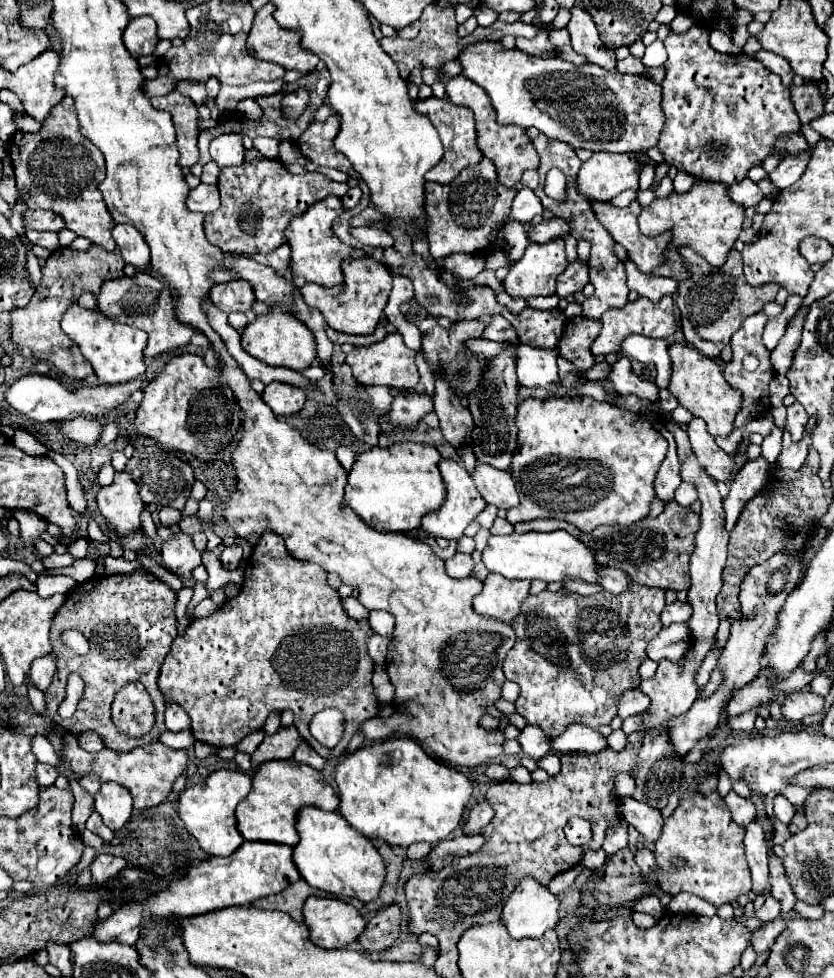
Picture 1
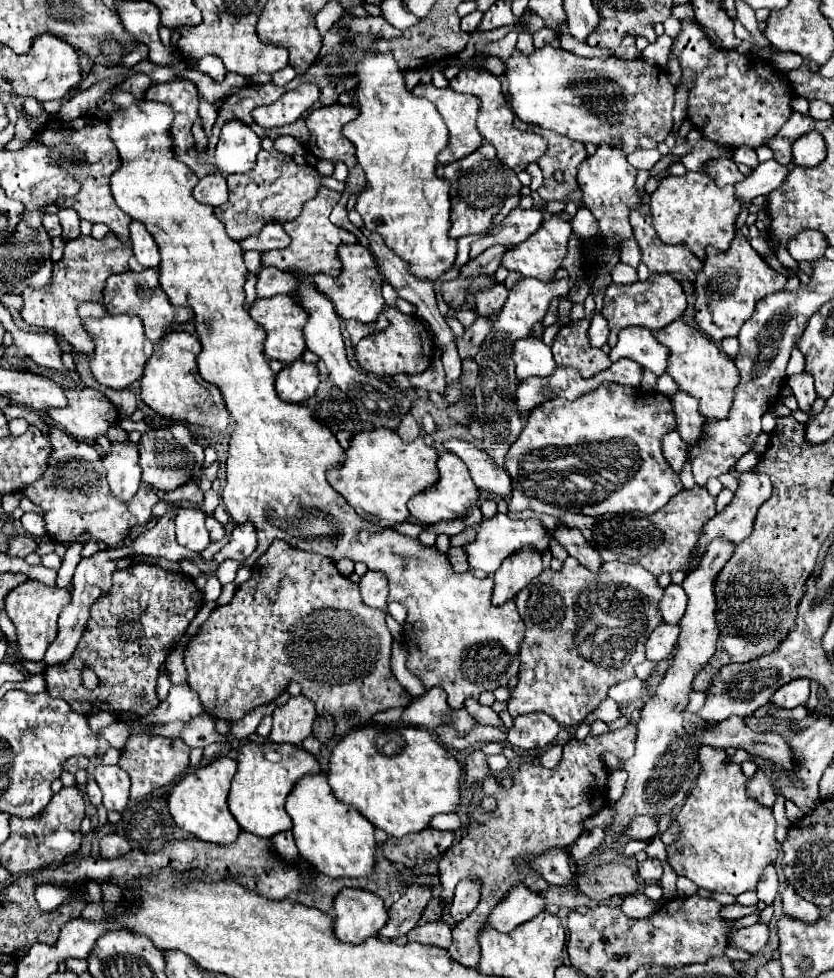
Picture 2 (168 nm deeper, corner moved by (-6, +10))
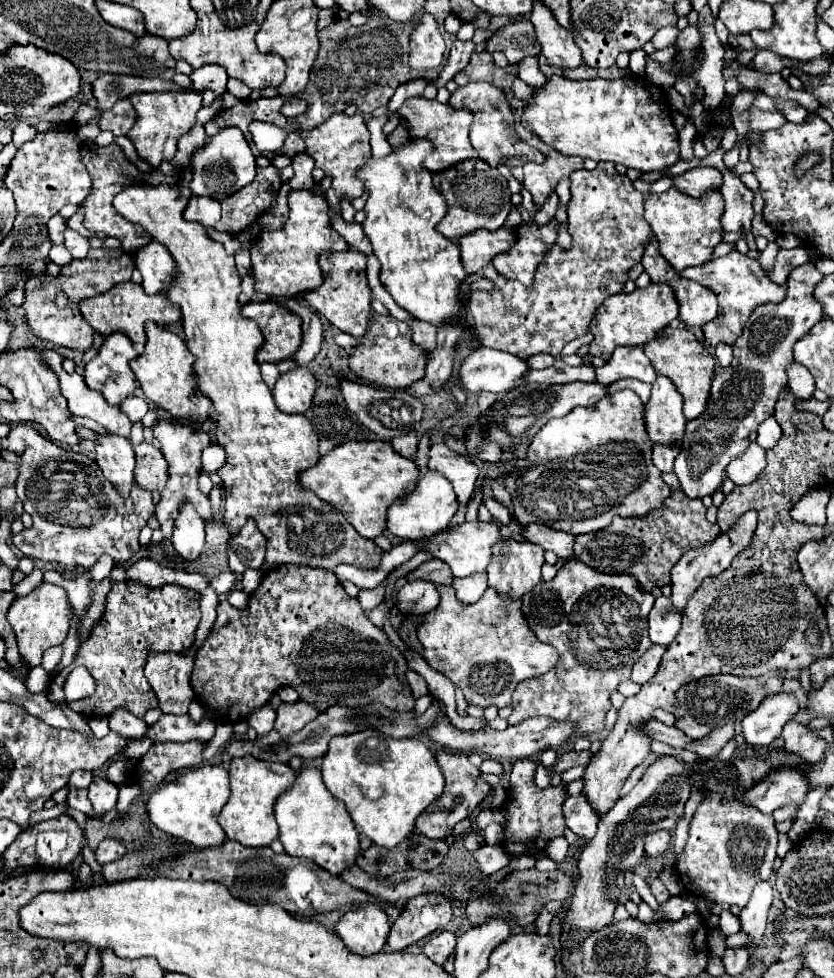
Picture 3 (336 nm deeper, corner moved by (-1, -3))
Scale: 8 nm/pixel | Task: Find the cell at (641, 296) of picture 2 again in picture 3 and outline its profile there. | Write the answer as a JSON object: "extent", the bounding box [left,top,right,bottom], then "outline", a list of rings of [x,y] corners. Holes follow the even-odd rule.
{"extent":[589,283,679,361],"outline":[[[651,283],[647,289],[635,289],[633,293],[617,293],[607,297],[589,325],[595,339],[589,345],[589,353],[595,357],[603,357],[605,361],[611,357],[613,349],[619,345],[645,345],[659,337],[665,327],[677,319],[679,305],[675,301],[673,289],[669,285]]]}

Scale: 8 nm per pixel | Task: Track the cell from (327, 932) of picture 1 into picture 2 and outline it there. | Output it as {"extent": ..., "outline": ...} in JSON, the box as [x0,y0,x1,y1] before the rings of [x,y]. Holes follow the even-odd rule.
{"extent":[334,888,388,944],"outline":[[[344,888],[334,900],[334,932],[342,942],[362,944],[378,932],[388,922],[388,910],[380,896],[368,890]]]}

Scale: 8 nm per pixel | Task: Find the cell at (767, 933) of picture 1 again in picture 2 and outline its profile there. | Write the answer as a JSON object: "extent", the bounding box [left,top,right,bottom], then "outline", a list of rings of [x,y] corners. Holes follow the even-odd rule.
{"extent":[730,922,768,954],"outline":[[[756,922],[750,928],[742,928],[730,934],[730,946],[744,950],[748,954],[756,954],[768,942],[768,926]]]}

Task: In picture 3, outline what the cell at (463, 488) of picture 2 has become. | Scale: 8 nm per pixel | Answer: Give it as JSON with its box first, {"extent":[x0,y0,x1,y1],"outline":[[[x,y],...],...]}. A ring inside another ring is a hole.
{"extent":[387,471,459,539],"outline":[[[427,471],[413,493],[409,493],[403,503],[393,503],[393,507],[389,507],[389,515],[387,515],[387,529],[403,539],[421,539],[421,537],[433,537],[437,531],[443,531],[451,517],[457,513],[459,509],[459,501],[457,495],[453,491],[453,485],[449,483],[449,479],[437,475],[437,471]]]}

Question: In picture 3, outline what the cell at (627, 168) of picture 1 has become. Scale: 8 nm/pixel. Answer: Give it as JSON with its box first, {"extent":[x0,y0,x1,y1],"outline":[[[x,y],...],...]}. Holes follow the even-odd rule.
{"extent":[469,163,651,359],"outline":[[[597,163],[593,171],[575,171],[571,175],[571,201],[567,205],[569,233],[573,237],[571,249],[561,251],[557,245],[551,247],[549,255],[545,255],[545,259],[539,263],[531,287],[507,281],[501,289],[471,293],[469,313],[473,317],[477,337],[481,337],[481,345],[509,351],[521,359],[529,359],[539,353],[549,353],[555,357],[569,341],[581,337],[587,331],[601,301],[619,293],[623,283],[629,279],[627,271],[641,261],[643,241],[647,241],[651,233],[647,221],[643,219],[643,201],[645,197],[635,191],[631,179],[617,173],[615,163]]]}

